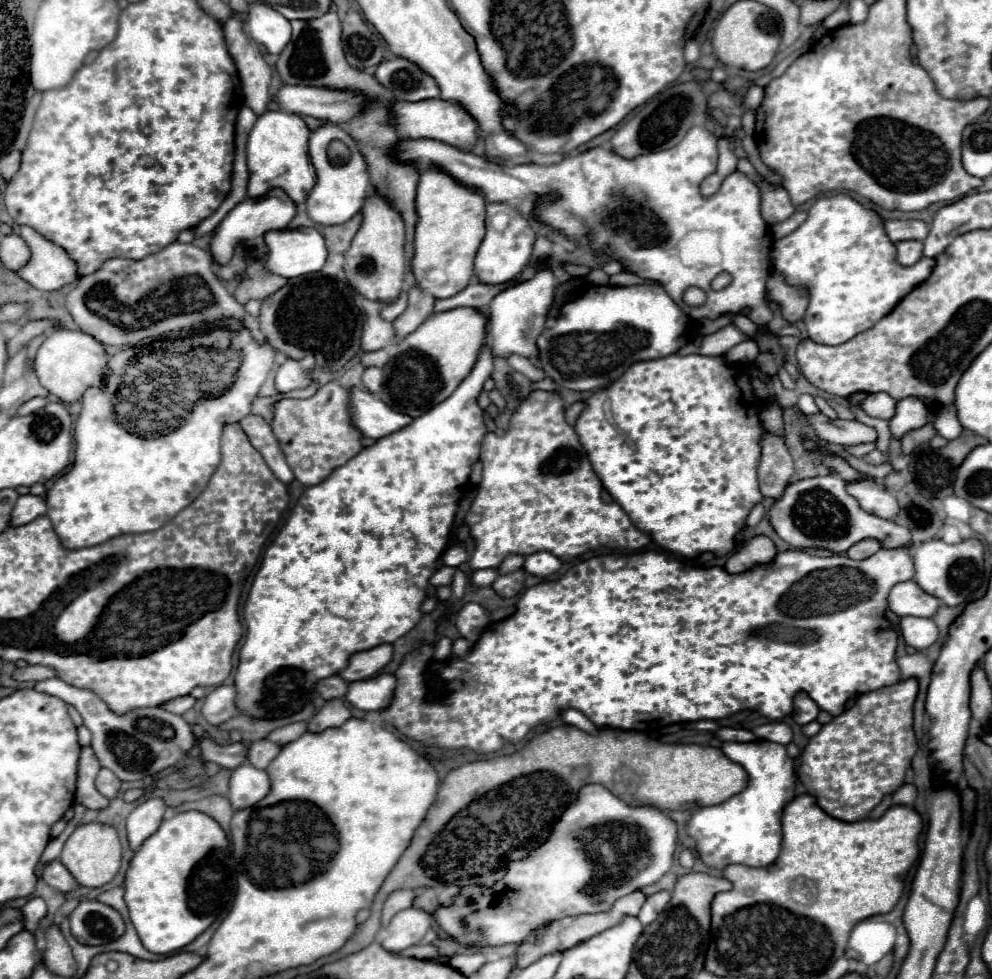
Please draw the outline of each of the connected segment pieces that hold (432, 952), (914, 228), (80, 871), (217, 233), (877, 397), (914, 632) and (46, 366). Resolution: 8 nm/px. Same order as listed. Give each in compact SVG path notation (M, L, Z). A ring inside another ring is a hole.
M416 944L412 948L406 948L404 952L400 952L400 956L412 956L412 958L426 958L426 960L432 960L432 958L438 958L440 952L436 946L432 944Z
M886 220L884 228L892 242L924 240L928 236L928 224L922 220Z
M98 822L78 826L66 840L64 850L60 854L60 862L72 872L72 876L76 876L78 884L88 888L98 888L108 884L120 868L120 858L122 858L122 844L118 840L116 830L112 826Z
M280 188L268 190L260 198L246 198L236 208L232 208L228 216L224 216L220 226L214 230L214 240L210 248L212 252L216 252L216 260L228 260L228 256L232 256L232 248L236 248L236 240L256 240L260 232L268 232L272 228L286 228L294 214L296 214L294 200Z
M884 392L868 394L868 398L864 400L862 408L866 410L868 416L890 420L896 414L896 400L892 396L888 396L888 394L884 394Z
M902 616L898 620L898 630L904 642L916 650L924 650L932 646L938 638L938 626L932 618L916 618L916 616Z
M52 330L52 334L46 336L42 346L38 348L34 370L40 380L40 384L54 396L58 396L62 402L74 402L80 400L84 390L92 384L100 384L100 376L104 372L106 364L106 352L104 346L80 330Z

